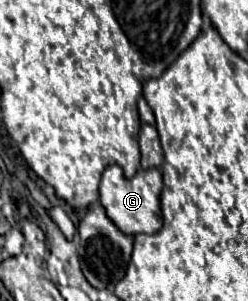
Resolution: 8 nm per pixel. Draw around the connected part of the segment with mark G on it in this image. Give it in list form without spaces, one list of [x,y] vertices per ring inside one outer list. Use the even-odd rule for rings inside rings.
[[[108,166],[100,180],[100,202],[108,218],[122,230],[126,236],[136,234],[156,234],[162,228],[160,216],[160,190],[162,190],[162,172],[160,168],[138,170],[132,178],[124,178],[120,166]]]

